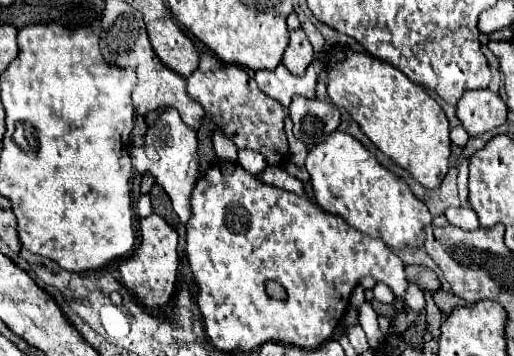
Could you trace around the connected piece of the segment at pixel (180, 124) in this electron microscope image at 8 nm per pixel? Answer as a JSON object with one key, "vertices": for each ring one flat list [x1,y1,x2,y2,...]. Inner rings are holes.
{"vertices":[[175,108,163,110,157,122,145,134,145,148,130,149,131,164,134,171,144,174,151,172,159,186,163,186,173,202,173,210,185,224,189,220,189,198,191,190,199,178,199,154,197,154,197,132,187,126],[147,150,147,152,145,152]]}

